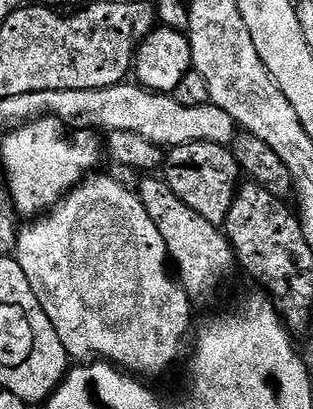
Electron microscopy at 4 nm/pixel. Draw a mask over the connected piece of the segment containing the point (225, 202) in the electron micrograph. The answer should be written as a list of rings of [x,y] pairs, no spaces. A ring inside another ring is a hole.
[[[193,142],[183,146],[173,147],[164,158],[164,180],[184,200],[192,212],[200,212],[204,220],[213,226],[221,227],[228,216],[228,208],[232,208],[232,200],[238,194],[240,171],[234,154],[220,144]]]

